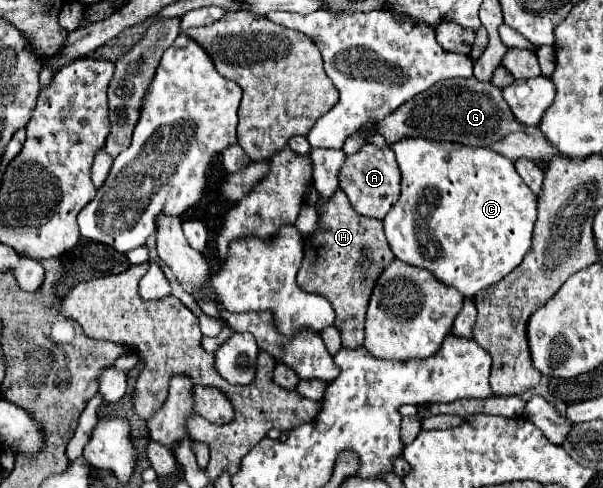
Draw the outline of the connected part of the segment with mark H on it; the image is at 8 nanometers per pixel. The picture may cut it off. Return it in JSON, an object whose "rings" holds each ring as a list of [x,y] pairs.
{"rings":[[[336,191],[334,197],[318,209],[318,229],[314,235],[306,237],[304,245],[304,261],[298,271],[298,285],[308,291],[322,295],[330,301],[336,321],[334,327],[340,331],[342,347],[344,349],[356,349],[362,347],[364,341],[364,317],[368,299],[372,295],[376,275],[382,273],[382,269],[394,259],[382,221],[368,219],[358,215],[350,203],[344,191]]]}

